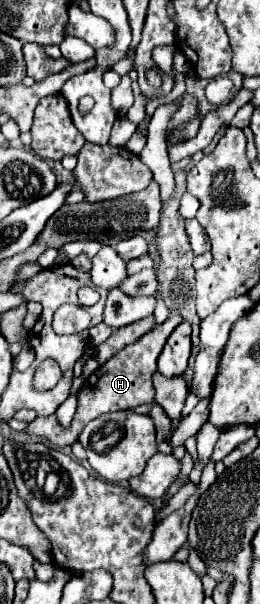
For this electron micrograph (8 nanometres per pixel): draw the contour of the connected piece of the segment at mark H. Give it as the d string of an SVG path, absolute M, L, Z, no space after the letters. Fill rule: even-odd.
M170 315L162 325L154 327L152 331L148 331L146 335L142 335L136 343L124 347L122 351L118 351L112 359L108 359L104 365L100 365L82 385L82 389L78 391L78 407L76 407L76 415L72 419L72 423L68 427L58 423L56 415L48 415L44 419L36 417L32 423L28 423L28 427L24 429L26 435L34 435L34 437L42 437L48 439L52 445L56 447L64 447L64 445L72 445L78 441L80 431L86 427L86 423L90 423L92 419L96 419L102 413L110 413L114 409L134 409L138 405L144 403L152 403L154 401L154 387L152 387L152 377L156 373L156 359L166 343L166 339L170 337L170 333L182 323L182 315Z

